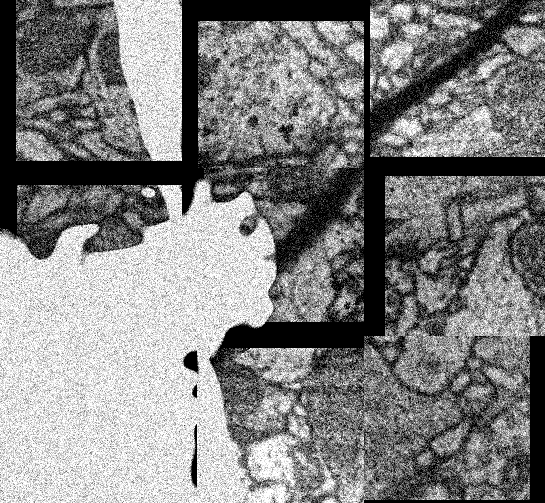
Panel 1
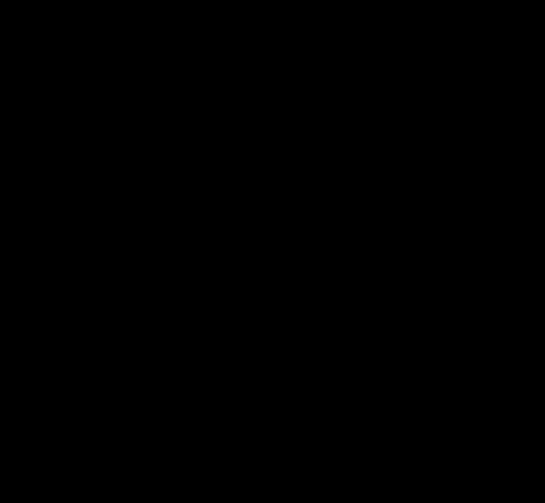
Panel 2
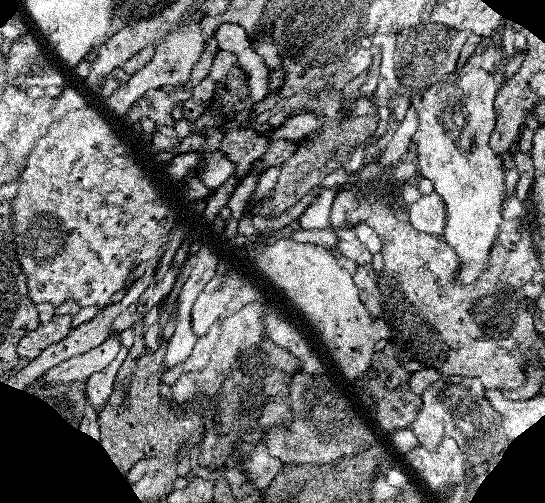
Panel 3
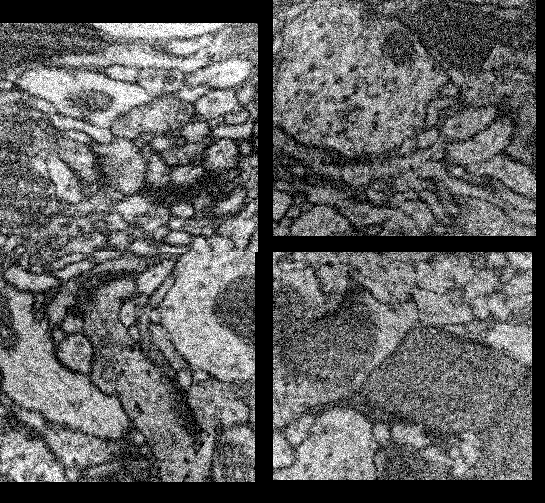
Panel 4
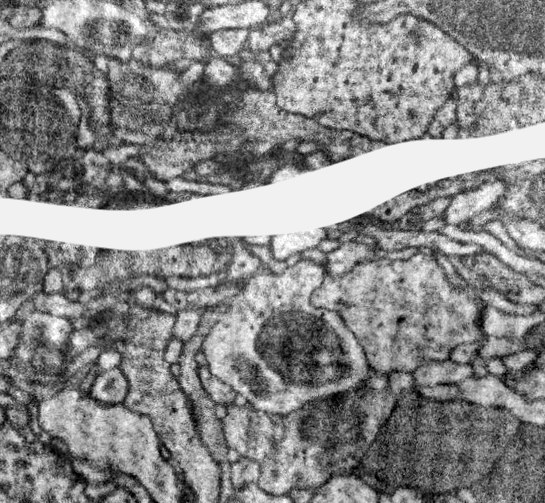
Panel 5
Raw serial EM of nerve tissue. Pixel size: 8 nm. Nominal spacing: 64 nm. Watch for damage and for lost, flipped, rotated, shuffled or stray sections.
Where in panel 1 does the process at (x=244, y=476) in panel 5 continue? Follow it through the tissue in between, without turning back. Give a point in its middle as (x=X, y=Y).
(x=297, y=426)

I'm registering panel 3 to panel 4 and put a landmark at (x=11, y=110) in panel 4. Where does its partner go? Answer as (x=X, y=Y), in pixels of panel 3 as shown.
(x=247, y=5)

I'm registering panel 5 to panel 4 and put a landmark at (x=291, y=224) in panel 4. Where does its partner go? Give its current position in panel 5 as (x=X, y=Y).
(x=321, y=253)

